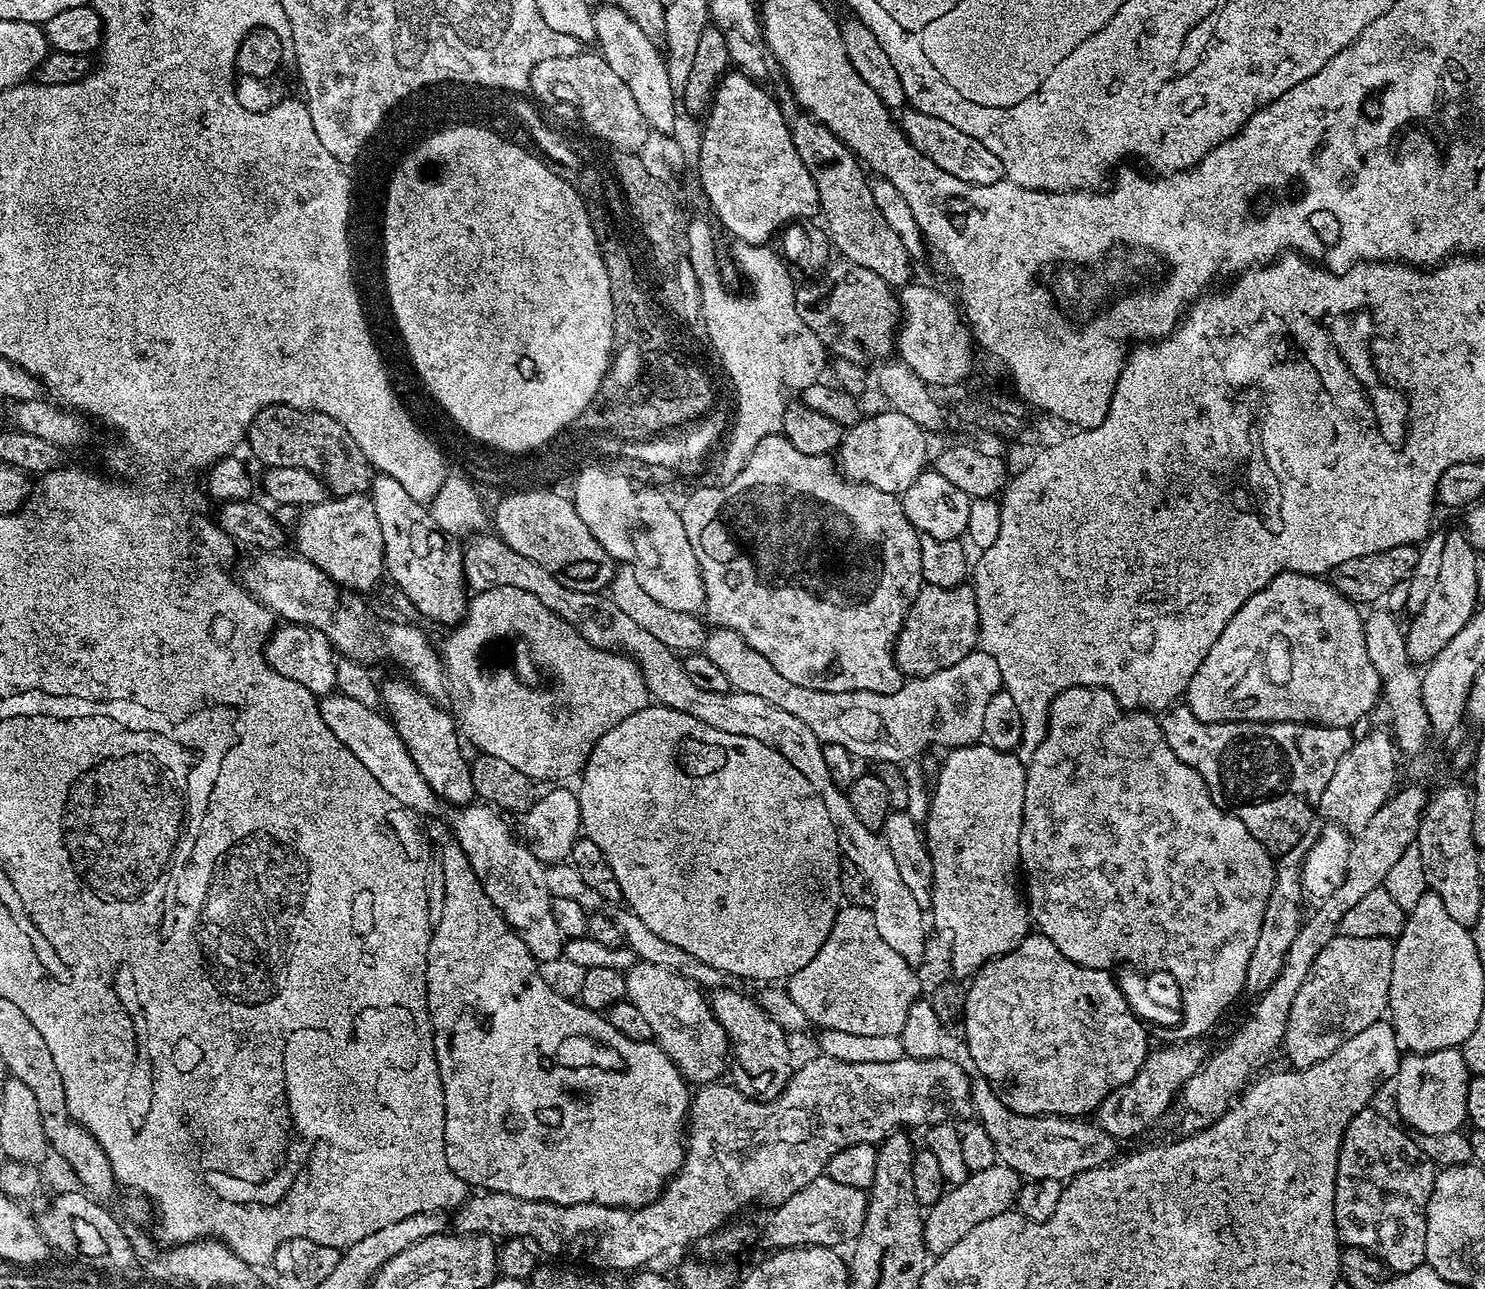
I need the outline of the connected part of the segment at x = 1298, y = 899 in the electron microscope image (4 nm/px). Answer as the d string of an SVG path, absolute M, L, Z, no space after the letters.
M1296 844L1286 855L1275 861L1276 877L1270 890L1270 898L1266 902L1266 914L1262 914L1262 930L1258 934L1258 942L1254 945L1254 954L1250 954L1250 966L1246 966L1246 988L1250 993L1264 992L1278 978L1282 966L1287 960L1290 946L1302 925L1300 904L1305 903L1303 888L1300 885L1300 868L1303 866L1305 845Z

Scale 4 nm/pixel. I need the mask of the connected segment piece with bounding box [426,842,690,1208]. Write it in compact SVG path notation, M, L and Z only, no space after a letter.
M449 843L449 848L445 850L442 857L444 866L444 881L446 882L446 906L442 906L442 922L438 922L432 929L432 941L428 947L428 969L426 970L426 982L428 983L428 1013L432 1019L432 1037L436 1047L436 1061L438 1070L442 1078L444 1087L444 1153L446 1162L470 1186L483 1186L489 1192L505 1192L507 1188L520 1188L517 1198L520 1200L555 1200L557 1202L611 1202L615 1208L641 1208L660 1197L665 1184L675 1176L680 1169L680 1163L684 1161L684 1150L686 1147L686 1117L688 1115L688 1105L690 1103L690 1084L685 1080L676 1063L660 1049L659 1044L652 1040L635 1041L634 1038L627 1037L626 1034L615 1032L609 1025L605 1017L600 1014L590 1014L587 1008L581 1008L575 999L564 999L558 994L549 992L545 982L539 973L539 963L532 957L530 950L518 938L518 934L502 918L502 914L486 898L486 890L482 882L478 882L478 874L474 874L474 866L466 858L463 850L455 844Z

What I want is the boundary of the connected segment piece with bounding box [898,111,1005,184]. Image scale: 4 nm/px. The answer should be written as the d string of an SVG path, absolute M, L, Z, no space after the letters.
M908 112L898 120L904 134L909 142L914 145L919 152L924 152L932 160L940 160L944 164L942 170L946 174L954 174L954 178L962 178L962 182L971 184L993 184L1005 179L1004 167L998 158L998 154L993 154L991 150L986 150L978 138L970 138L970 134L962 134L962 130L957 130L955 126L950 126L950 122L942 122L942 118L928 112Z

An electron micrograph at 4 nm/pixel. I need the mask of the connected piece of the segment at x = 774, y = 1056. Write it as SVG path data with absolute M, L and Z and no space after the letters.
M731 986L717 988L711 993L710 1003L712 1005L712 1017L722 1026L722 1030L726 1030L728 1042L730 1045L730 1083L742 1094L746 1094L746 1098L751 1100L773 1100L778 1098L778 1094L782 1094L782 1090L786 1090L786 1086L790 1082L794 1071L794 1063L792 1064L792 1048L788 1045L790 1040L789 1033L784 1031L782 1026L778 1026L778 1022L774 1022L774 1018L770 1018L770 1014L766 1014L766 1010L761 1008L755 999L752 1000L742 992L735 992Z

